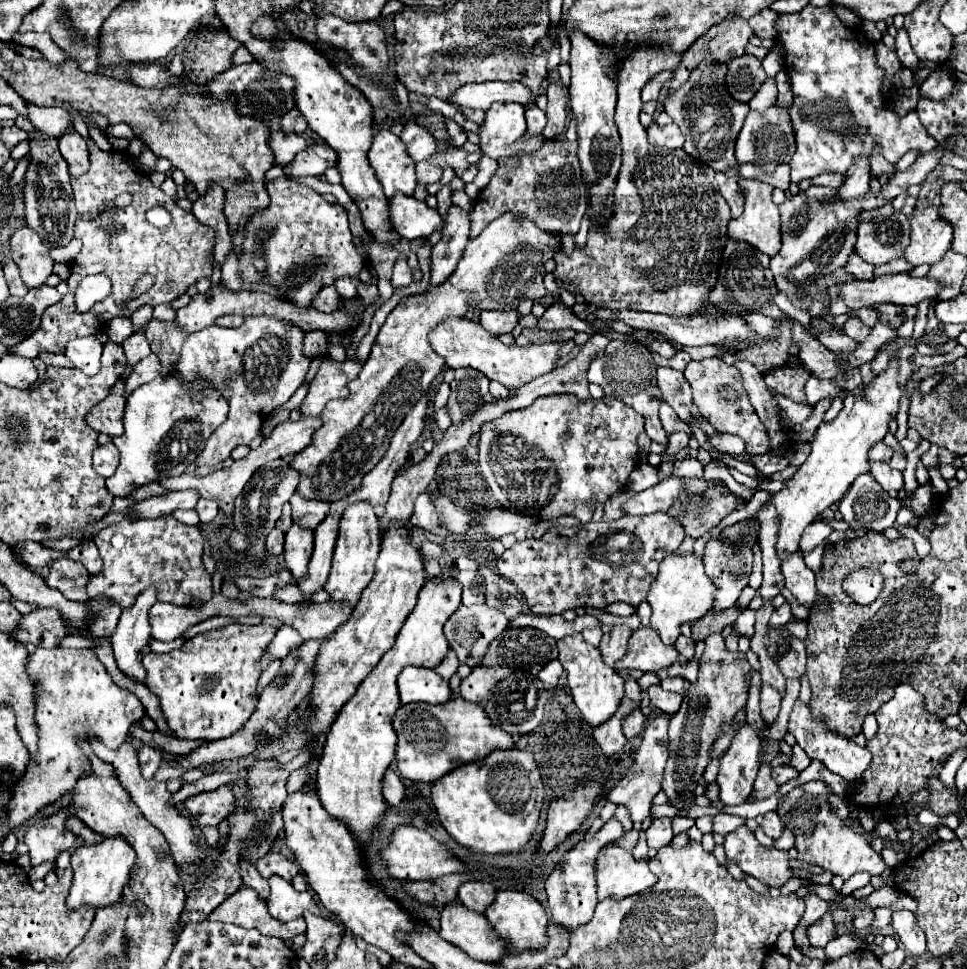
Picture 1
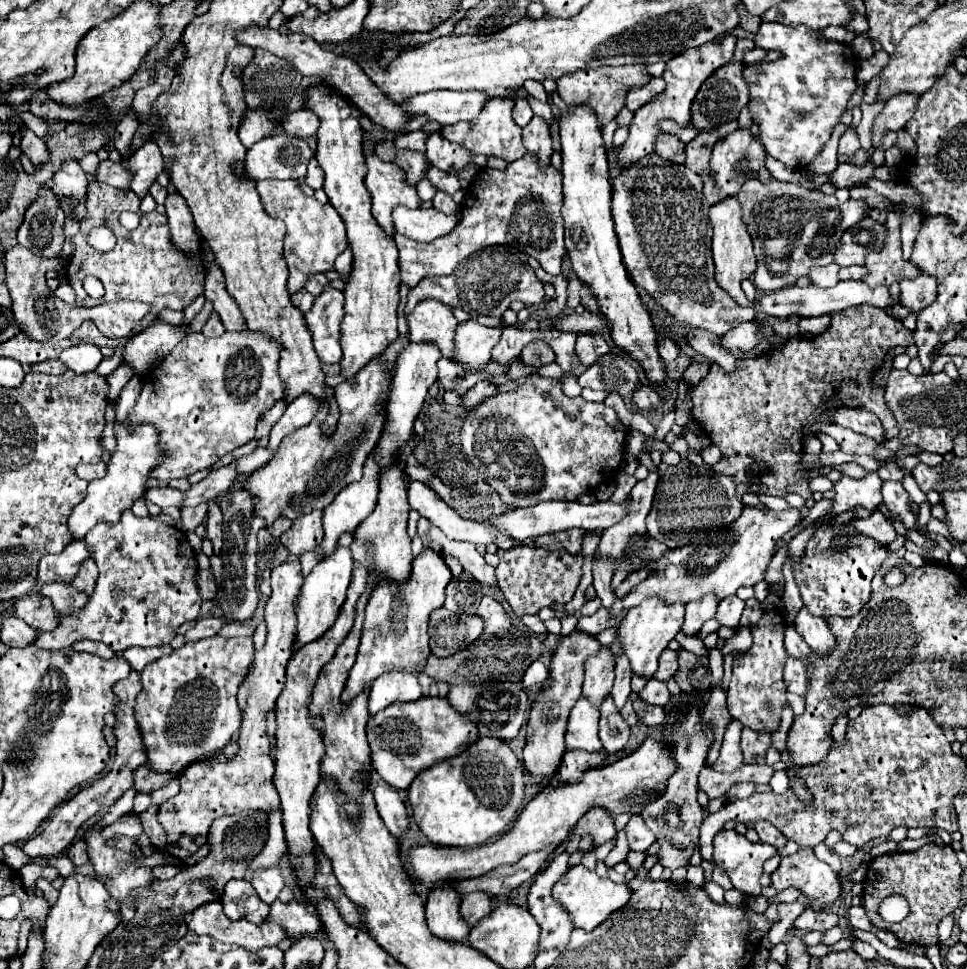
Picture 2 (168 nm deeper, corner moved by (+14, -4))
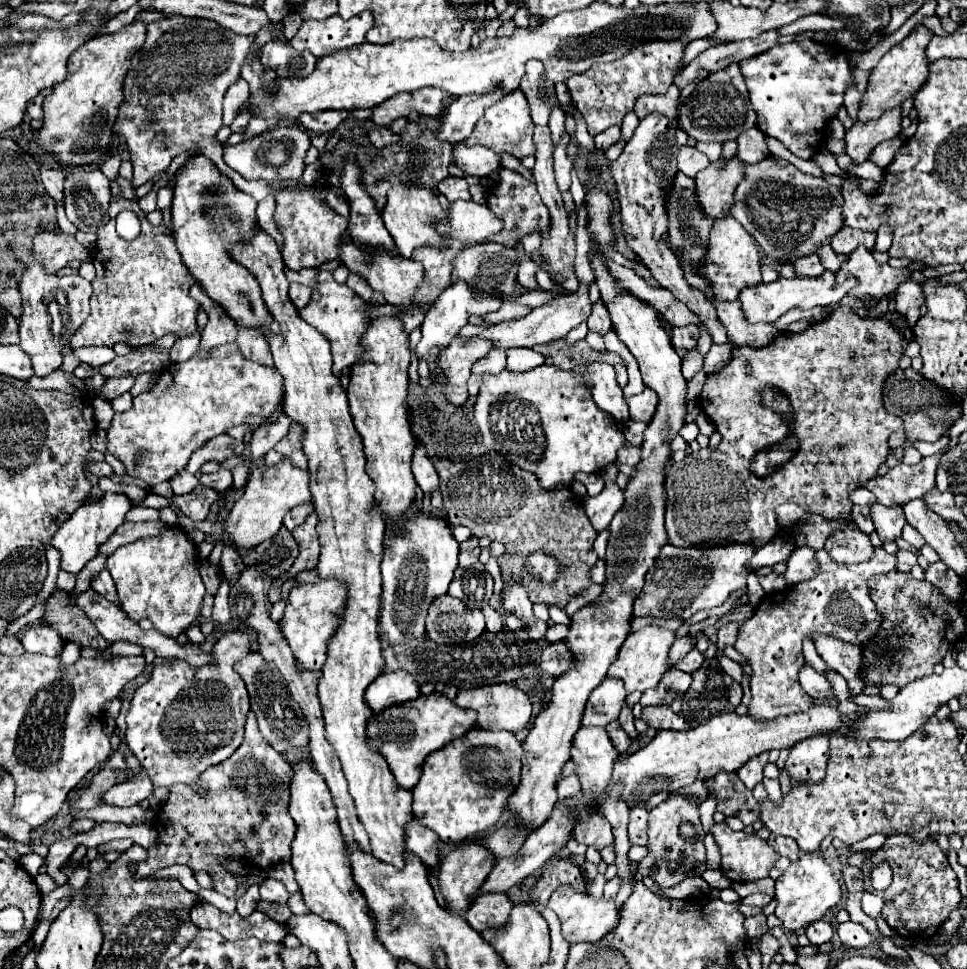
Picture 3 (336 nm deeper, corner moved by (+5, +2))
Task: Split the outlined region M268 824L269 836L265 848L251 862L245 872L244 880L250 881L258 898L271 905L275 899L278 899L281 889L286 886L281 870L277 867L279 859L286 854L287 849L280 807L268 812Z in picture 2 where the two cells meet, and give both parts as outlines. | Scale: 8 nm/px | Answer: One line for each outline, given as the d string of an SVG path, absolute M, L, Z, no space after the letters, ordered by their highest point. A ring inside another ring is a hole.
M280 807L268 812L269 836L265 848L251 862L249 869L245 872L244 880L250 881L252 871L262 867L277 865L279 859L286 854L287 842L282 821L282 810Z
M277 865L262 867L252 871L250 885L257 892L258 898L261 898L267 905L271 905L275 899L278 899L281 889L286 886L281 874L281 870Z

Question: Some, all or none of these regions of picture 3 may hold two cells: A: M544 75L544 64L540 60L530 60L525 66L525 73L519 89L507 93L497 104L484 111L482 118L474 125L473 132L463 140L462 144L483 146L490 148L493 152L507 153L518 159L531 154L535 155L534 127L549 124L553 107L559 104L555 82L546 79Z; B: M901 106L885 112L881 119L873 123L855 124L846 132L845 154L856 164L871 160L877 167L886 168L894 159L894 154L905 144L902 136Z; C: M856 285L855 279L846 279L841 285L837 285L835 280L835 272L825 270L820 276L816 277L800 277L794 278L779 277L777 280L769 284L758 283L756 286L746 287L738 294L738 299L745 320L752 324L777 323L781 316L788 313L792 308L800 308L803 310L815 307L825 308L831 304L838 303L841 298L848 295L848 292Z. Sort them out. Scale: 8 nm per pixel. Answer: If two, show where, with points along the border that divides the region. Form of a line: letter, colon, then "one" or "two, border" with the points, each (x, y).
A: two, border (518, 89), (526, 98), (534, 125)
B: two, border (899, 133), (882, 141), (869, 154), (869, 158)
C: one

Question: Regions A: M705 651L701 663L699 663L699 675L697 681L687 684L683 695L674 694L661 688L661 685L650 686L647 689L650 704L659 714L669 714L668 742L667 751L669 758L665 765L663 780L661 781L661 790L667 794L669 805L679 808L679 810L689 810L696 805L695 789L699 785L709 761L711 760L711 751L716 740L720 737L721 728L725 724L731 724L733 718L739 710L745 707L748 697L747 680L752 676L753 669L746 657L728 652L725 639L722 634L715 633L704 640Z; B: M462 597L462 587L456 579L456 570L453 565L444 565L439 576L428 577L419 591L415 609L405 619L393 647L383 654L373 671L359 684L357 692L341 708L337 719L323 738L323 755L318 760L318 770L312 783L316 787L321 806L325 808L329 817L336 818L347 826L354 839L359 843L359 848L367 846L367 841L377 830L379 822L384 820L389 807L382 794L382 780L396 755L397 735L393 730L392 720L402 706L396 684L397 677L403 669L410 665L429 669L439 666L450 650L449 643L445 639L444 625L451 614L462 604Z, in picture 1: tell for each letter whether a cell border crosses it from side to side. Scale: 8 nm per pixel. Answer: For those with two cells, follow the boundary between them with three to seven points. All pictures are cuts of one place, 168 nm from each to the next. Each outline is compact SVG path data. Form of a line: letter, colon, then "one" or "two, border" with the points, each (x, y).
A: two, border (682, 695), (678, 709), (670, 715)
B: one

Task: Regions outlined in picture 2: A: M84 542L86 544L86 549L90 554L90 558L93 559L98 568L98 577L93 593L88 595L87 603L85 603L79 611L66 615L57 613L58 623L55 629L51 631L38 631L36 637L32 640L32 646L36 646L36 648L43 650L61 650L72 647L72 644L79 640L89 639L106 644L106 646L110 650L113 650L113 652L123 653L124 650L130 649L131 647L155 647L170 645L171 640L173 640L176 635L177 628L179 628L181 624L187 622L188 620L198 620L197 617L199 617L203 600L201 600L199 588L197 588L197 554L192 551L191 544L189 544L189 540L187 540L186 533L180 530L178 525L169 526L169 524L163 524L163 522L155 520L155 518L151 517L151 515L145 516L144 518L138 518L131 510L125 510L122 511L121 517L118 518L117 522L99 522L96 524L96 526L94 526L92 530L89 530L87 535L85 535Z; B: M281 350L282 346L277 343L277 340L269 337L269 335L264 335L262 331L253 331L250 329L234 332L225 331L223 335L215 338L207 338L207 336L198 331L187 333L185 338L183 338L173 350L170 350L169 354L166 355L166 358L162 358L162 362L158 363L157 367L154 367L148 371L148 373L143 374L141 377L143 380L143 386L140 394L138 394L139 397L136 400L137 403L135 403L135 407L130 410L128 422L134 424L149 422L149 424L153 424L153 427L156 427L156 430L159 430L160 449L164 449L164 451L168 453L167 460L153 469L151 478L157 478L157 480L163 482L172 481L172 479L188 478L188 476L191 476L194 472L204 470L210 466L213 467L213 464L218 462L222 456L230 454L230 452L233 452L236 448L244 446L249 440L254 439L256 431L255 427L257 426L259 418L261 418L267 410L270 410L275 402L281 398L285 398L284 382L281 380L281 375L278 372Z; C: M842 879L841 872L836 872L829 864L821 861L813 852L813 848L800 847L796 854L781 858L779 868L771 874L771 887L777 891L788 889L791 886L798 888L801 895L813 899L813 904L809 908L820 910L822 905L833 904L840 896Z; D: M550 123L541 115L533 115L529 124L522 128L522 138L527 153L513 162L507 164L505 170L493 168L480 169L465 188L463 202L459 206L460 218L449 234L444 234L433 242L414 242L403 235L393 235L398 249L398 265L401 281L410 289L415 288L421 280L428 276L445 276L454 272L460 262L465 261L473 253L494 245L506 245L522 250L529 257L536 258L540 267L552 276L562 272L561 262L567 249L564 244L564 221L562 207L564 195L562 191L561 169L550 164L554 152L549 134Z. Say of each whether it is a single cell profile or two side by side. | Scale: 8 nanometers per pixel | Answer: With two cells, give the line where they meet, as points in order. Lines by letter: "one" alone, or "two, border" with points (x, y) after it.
A: one
B: one
C: one
D: two, border (527, 153), (533, 153), (542, 166), (549, 164)

